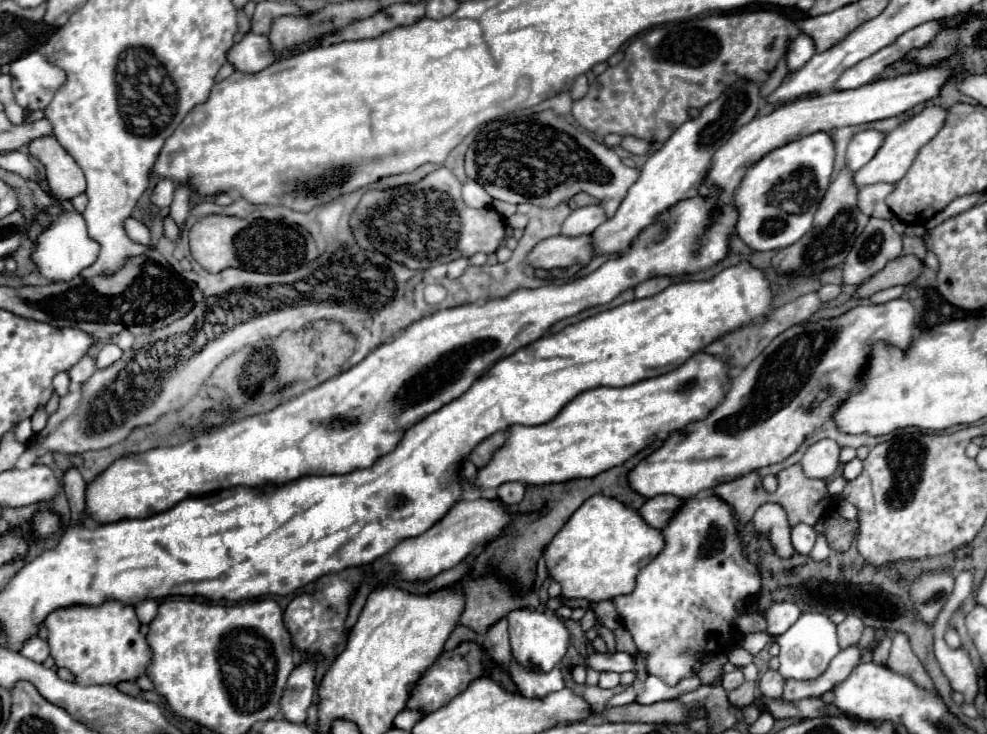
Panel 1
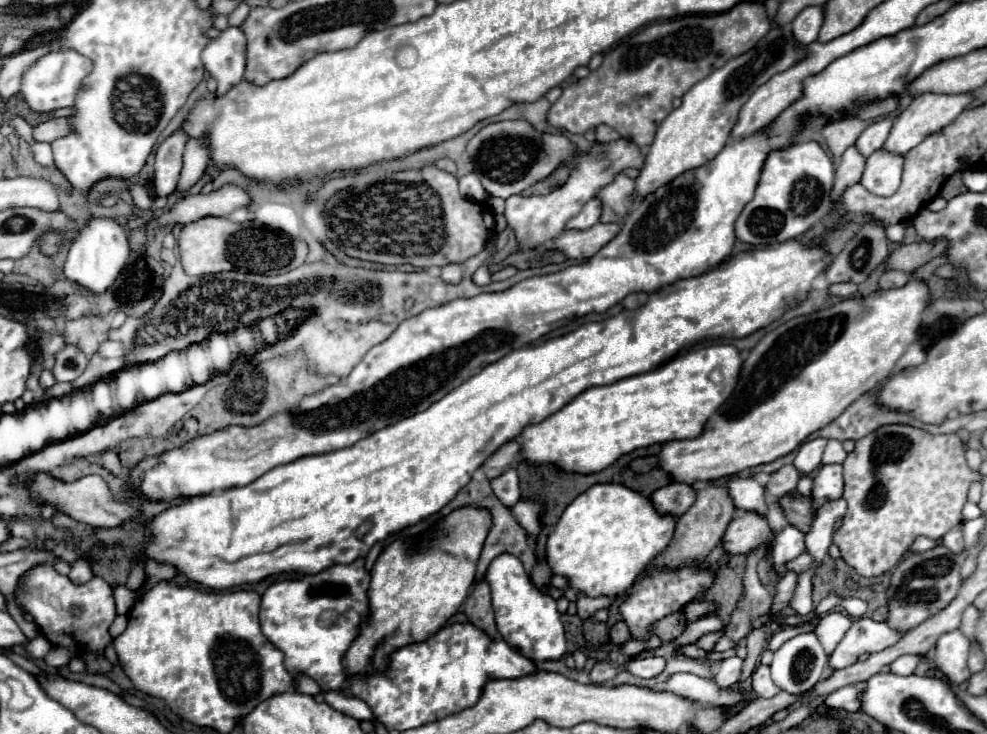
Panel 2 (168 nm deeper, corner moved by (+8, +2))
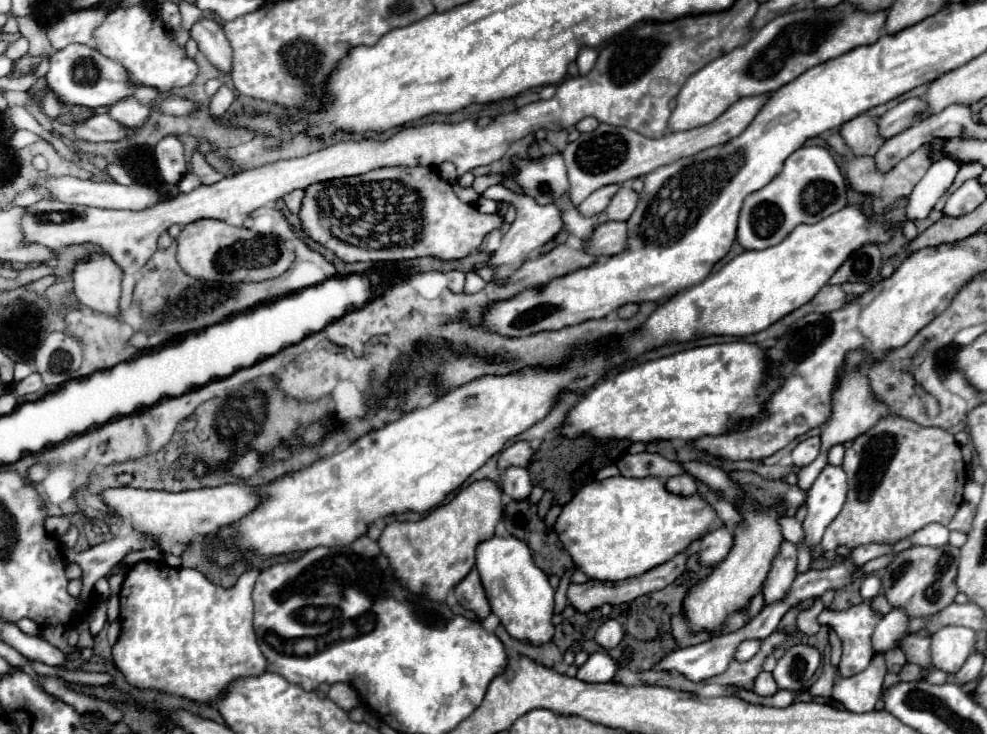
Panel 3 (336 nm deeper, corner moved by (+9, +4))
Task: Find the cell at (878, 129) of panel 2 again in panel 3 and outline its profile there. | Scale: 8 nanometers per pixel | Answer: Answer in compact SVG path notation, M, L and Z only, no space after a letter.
M905 99L893 109L889 109L881 119L879 119L879 131L883 139L889 139L907 127L911 127L917 121L917 113L925 109L923 99Z

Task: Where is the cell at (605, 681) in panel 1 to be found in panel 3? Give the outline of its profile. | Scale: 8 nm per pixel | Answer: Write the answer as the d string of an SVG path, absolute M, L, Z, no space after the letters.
M593 653L589 655L587 663L579 667L577 679L587 683L605 683L613 681L617 673L617 663L607 653Z

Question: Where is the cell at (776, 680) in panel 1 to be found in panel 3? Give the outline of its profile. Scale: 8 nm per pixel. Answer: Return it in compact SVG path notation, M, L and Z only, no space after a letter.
M761 671L761 673L757 675L755 685L753 685L753 691L755 691L755 693L759 693L759 695L775 695L777 689L779 689L779 687L777 687L777 683L775 683L775 679L773 679L771 673Z

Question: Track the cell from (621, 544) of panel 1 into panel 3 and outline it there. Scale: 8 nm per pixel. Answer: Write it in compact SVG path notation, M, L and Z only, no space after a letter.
M619 475L581 487L561 509L553 529L577 569L589 579L621 581L673 559L715 523L715 511L699 495L671 495L657 477L629 479Z

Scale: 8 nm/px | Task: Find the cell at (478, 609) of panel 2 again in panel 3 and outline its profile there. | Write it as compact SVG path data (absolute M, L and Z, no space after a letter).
M475 569L455 587L455 597L465 609L473 611L479 619L485 619L491 613L489 601L485 597L485 589L481 587L481 579Z

